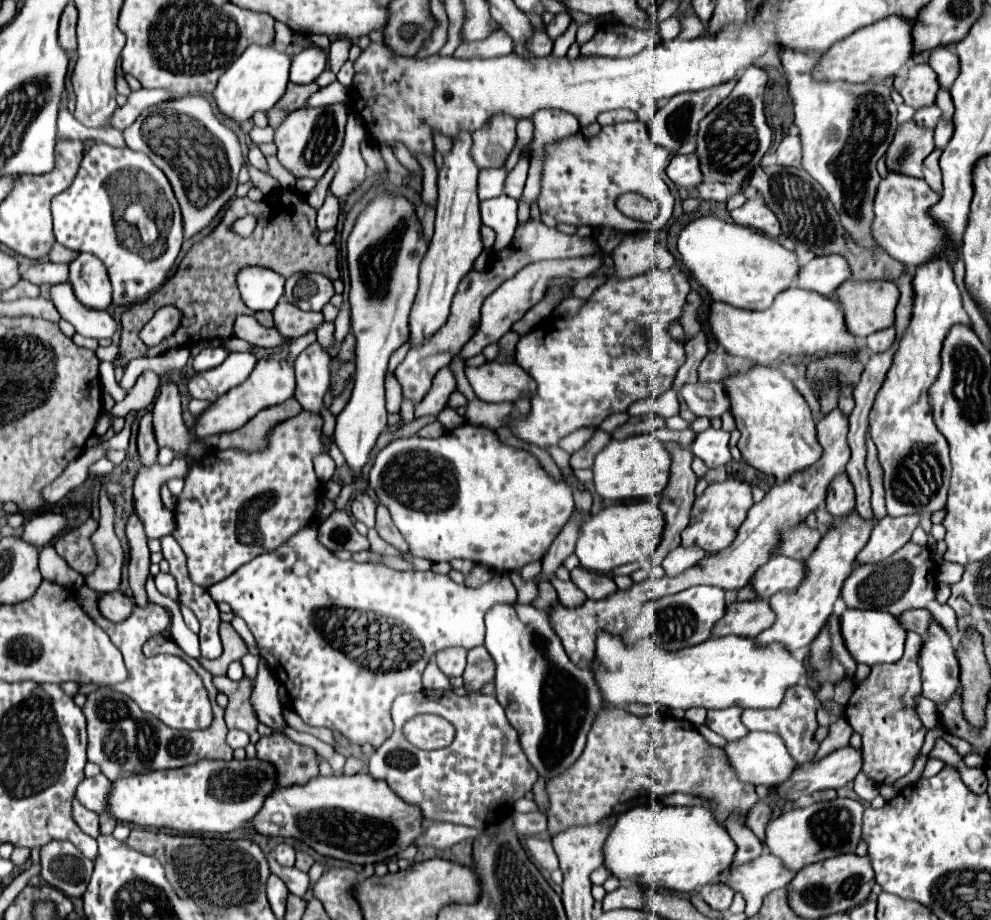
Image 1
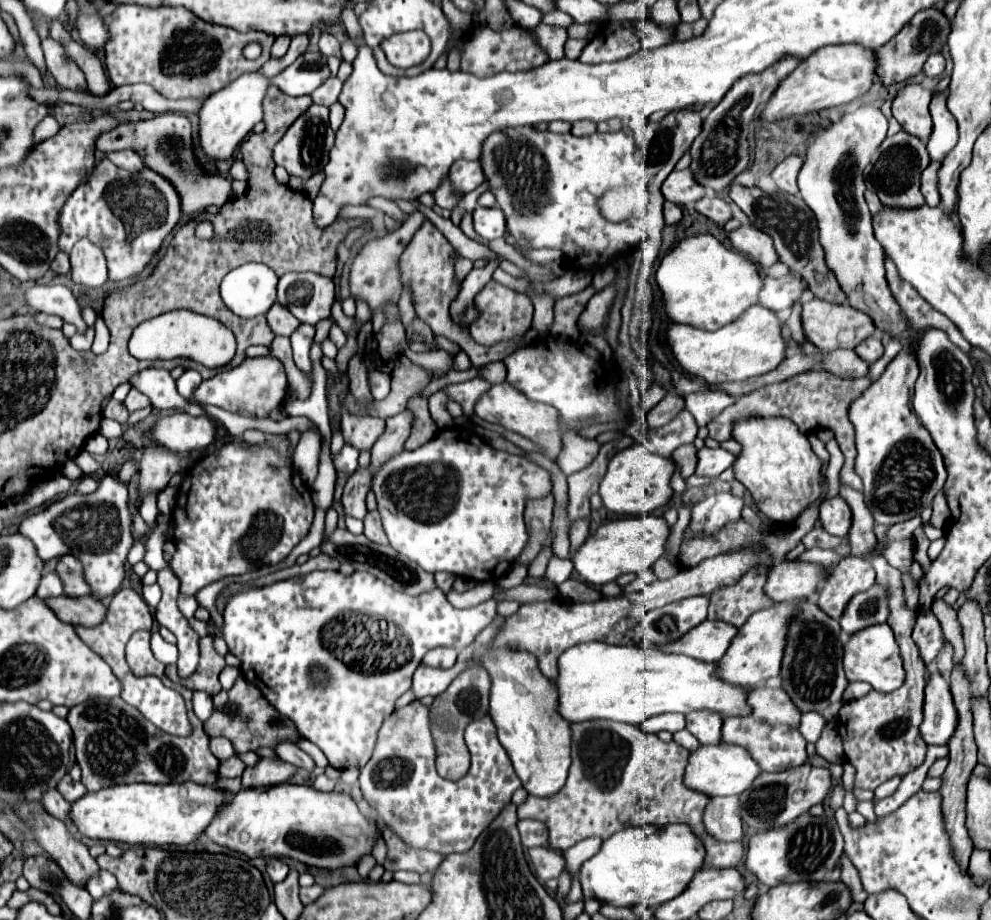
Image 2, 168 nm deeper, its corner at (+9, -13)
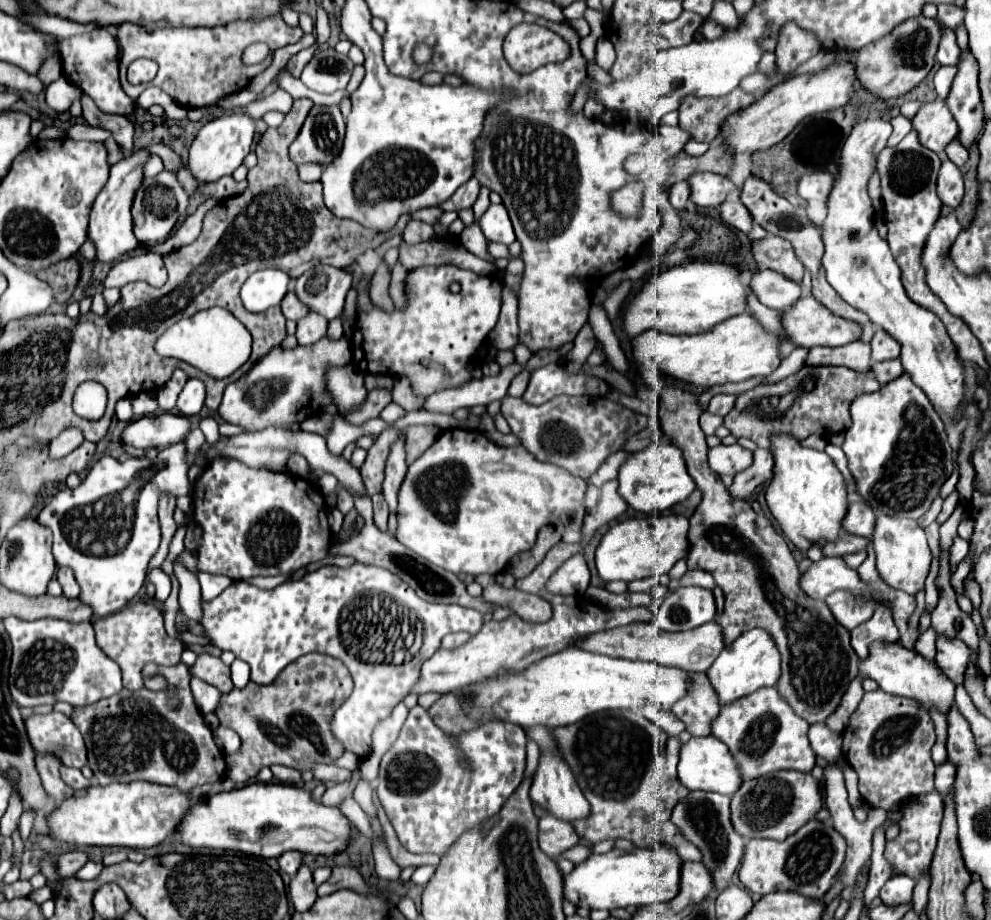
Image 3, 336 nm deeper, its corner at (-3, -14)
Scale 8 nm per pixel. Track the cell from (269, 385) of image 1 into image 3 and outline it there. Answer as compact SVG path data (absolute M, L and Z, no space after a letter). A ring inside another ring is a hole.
M164 412L128 422L128 426L122 432L122 442L142 450L162 450L166 446L174 446L176 442L184 442L190 432L192 424L186 416Z

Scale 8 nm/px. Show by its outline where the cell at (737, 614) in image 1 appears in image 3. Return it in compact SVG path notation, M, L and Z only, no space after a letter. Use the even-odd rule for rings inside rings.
M650 622L650 624L620 626L616 630L592 634L590 638L584 638L584 642L580 642L578 646L598 654L630 658L630 660L652 660L664 666L678 666L688 672L706 672L708 666L712 666L714 658L718 658L718 654L724 650L724 634L716 622L708 622L704 626L698 626L696 630L686 630L686 632L664 632Z

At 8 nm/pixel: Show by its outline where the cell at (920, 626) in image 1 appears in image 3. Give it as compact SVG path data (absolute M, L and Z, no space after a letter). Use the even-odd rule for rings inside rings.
M946 634L936 636L936 650L938 650L936 664L940 664L940 668L944 668L944 674L954 684L962 684L972 650L962 640L948 638Z

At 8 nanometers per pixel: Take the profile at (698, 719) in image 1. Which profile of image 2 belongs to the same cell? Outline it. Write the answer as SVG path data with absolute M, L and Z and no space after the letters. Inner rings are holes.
M664 713L664 715L650 717L642 727L650 733L660 733L660 731L676 733L686 727L686 721L684 721L684 715L680 715L680 713Z

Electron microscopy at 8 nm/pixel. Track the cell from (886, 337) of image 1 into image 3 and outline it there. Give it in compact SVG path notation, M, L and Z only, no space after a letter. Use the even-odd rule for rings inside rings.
M878 330L870 344L872 344L872 362L884 362L900 356L900 344L884 330Z

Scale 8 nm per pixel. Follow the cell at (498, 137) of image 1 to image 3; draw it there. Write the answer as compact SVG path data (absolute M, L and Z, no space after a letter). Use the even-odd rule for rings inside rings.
M472 176L464 186L460 186L460 190L456 190L456 194L448 200L440 204L442 210L460 210L460 208L472 208L472 204L476 202L480 192L480 182L476 176Z

